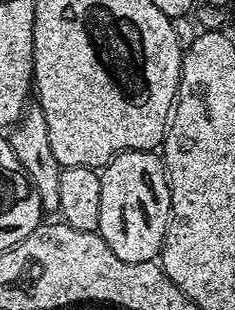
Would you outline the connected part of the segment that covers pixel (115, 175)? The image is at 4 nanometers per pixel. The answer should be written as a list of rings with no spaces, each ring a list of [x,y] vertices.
[[[129,149],[114,157],[101,173],[97,232],[119,259],[127,259],[127,263],[152,261],[165,243],[172,207],[164,160],[153,151]]]

